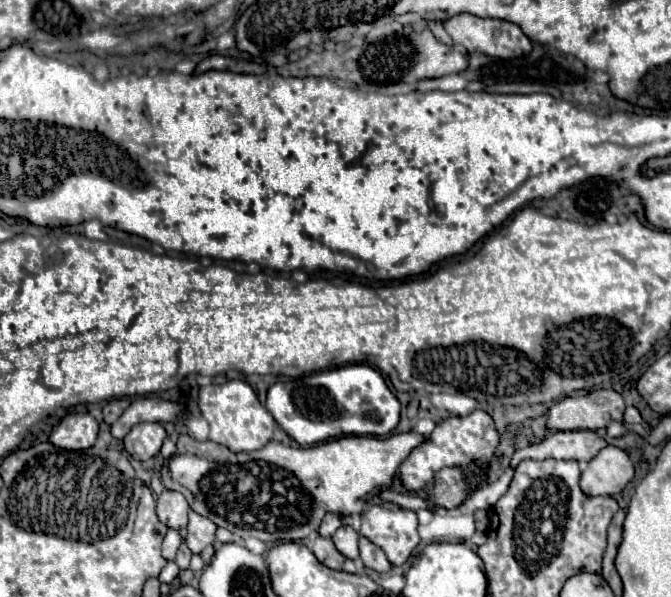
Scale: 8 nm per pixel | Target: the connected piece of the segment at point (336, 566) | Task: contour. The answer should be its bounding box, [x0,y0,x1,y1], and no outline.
[313,536,357,574]

